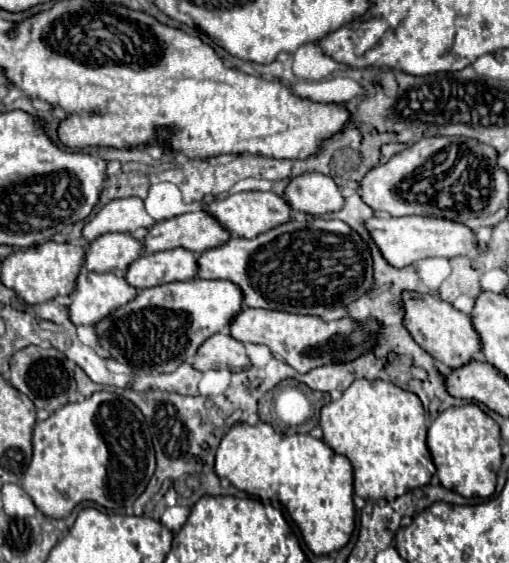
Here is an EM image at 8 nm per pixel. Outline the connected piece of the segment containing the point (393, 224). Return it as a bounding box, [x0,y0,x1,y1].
[364,215,478,267]

